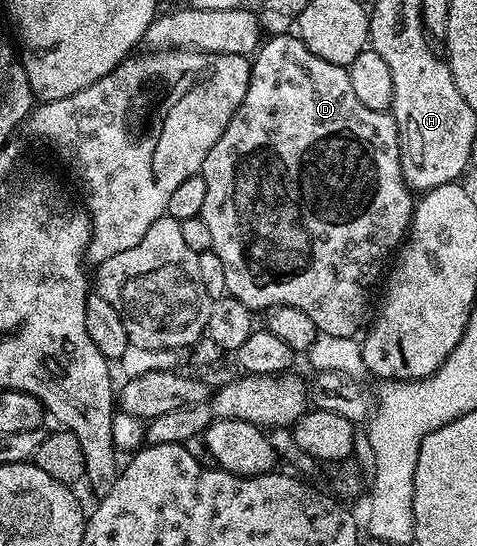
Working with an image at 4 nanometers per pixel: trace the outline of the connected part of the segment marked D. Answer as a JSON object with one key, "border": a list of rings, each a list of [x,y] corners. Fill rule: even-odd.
{"border":[[[287,32],[285,34],[275,34],[267,37],[265,41],[259,45],[256,53],[253,55],[250,63],[250,83],[248,84],[248,92],[244,92],[244,100],[240,104],[240,108],[236,108],[232,120],[228,120],[228,128],[224,128],[220,140],[216,140],[216,144],[212,144],[212,152],[208,152],[208,156],[204,160],[200,172],[204,176],[205,185],[204,208],[202,209],[200,217],[204,220],[204,224],[208,224],[208,233],[212,236],[210,249],[214,250],[216,256],[220,256],[220,261],[224,263],[224,277],[228,279],[228,288],[226,289],[227,295],[231,298],[235,298],[241,304],[246,305],[248,309],[253,312],[273,310],[276,306],[300,308],[300,312],[304,312],[304,316],[308,316],[308,320],[312,320],[312,324],[316,324],[319,334],[327,334],[328,336],[336,336],[337,338],[355,337],[355,335],[359,333],[357,330],[360,329],[359,331],[361,331],[364,323],[367,321],[366,305],[370,302],[370,289],[377,284],[378,277],[380,277],[380,282],[384,271],[387,269],[388,263],[391,261],[392,255],[399,249],[399,247],[401,247],[410,229],[410,218],[414,215],[414,207],[416,205],[415,195],[412,193],[410,187],[406,185],[406,181],[402,175],[402,153],[400,152],[400,144],[398,143],[398,129],[396,128],[394,115],[384,110],[373,110],[372,108],[368,108],[357,98],[355,90],[352,89],[350,71],[347,67],[328,64],[328,60],[320,60],[320,56],[316,56],[316,52],[308,52],[306,45],[293,33]]]}

